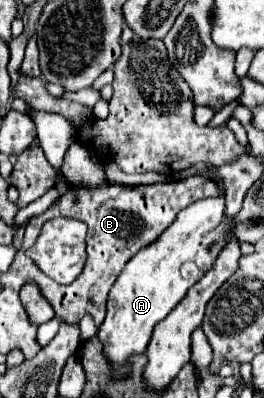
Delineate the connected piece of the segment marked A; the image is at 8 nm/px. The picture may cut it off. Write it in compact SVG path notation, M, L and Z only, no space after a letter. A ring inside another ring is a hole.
M223 197L191 203L155 243L133 255L121 271L109 293L107 319L99 327L99 339L105 343L105 355L109 357L117 379L127 375L127 357L147 349L153 327L163 321L185 297L187 289L213 267L221 247L225 247L225 235L231 231L231 221L223 217L223 209Z

